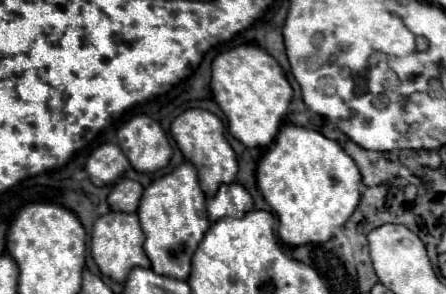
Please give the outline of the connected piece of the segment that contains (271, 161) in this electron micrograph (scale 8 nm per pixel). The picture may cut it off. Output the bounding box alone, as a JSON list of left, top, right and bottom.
[256,124,361,246]

